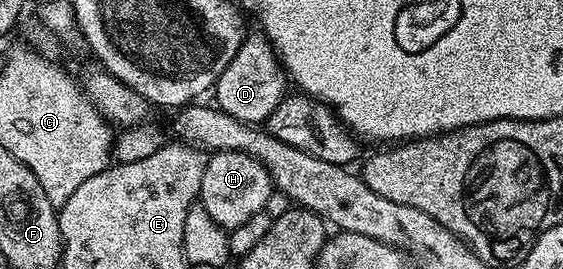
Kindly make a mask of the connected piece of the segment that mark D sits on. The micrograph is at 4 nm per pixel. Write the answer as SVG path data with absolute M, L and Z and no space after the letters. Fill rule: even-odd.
M260 31L248 33L237 50L237 54L230 59L229 65L218 76L213 89L215 95L214 103L220 111L229 114L238 121L244 121L247 124L260 125L266 123L268 115L273 112L287 94L287 75L279 62L279 58L272 50L271 43Z

